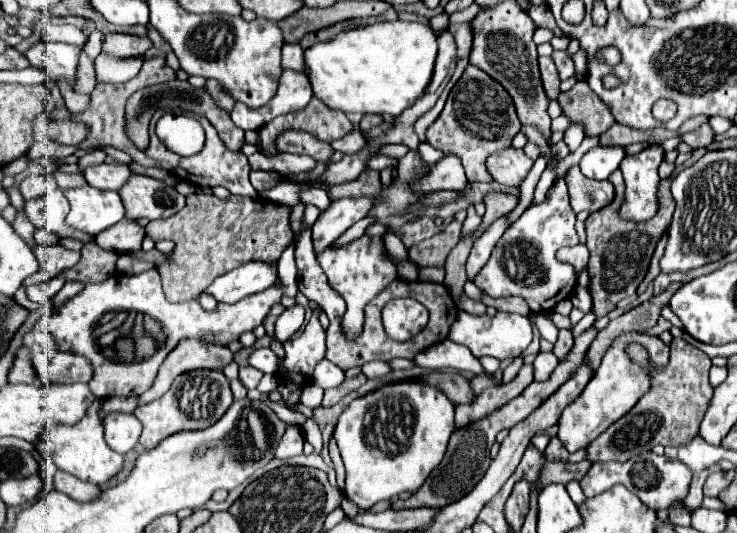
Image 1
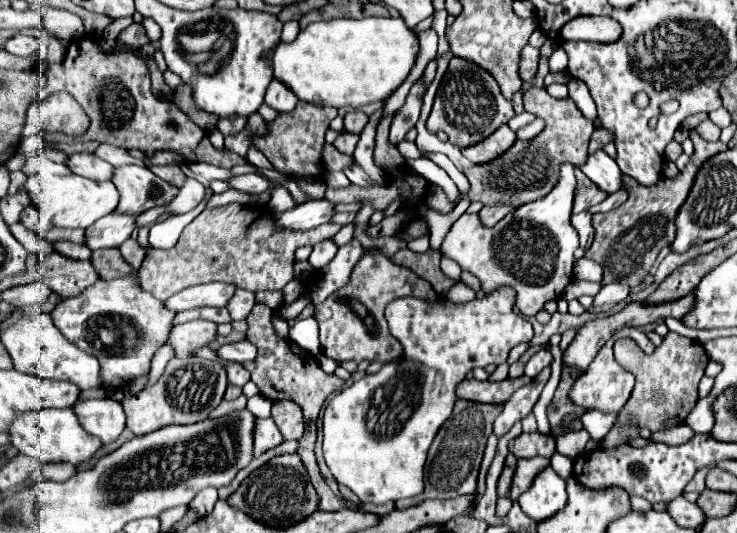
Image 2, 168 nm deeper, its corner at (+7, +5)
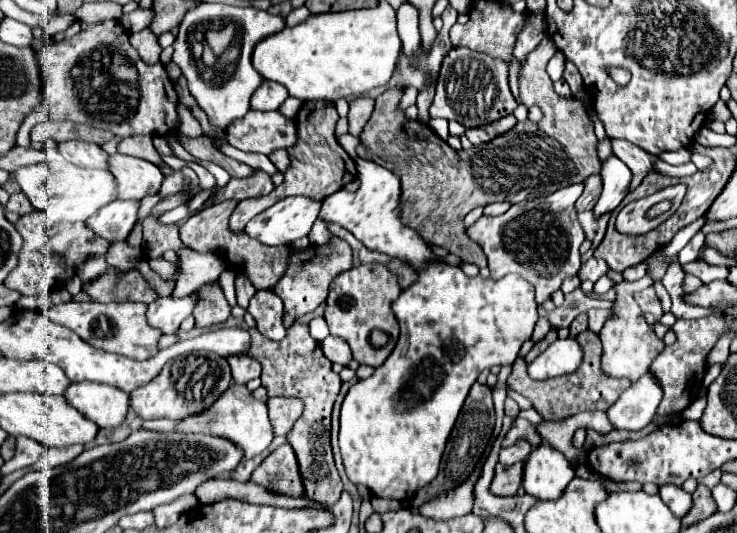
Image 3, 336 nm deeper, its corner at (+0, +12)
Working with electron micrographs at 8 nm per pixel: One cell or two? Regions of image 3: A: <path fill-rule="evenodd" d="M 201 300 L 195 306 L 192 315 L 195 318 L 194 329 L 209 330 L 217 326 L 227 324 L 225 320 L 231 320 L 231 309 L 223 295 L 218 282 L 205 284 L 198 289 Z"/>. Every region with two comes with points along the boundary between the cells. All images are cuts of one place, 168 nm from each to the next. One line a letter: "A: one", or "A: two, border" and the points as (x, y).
A: one

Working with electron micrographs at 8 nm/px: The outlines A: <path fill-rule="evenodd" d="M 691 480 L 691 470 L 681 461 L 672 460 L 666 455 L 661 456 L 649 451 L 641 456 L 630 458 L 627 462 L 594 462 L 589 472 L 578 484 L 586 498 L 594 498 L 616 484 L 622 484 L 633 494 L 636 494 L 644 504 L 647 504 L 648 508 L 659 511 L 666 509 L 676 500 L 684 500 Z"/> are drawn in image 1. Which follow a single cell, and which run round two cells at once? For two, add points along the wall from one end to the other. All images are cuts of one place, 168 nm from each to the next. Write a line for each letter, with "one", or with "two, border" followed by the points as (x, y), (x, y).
A: one

